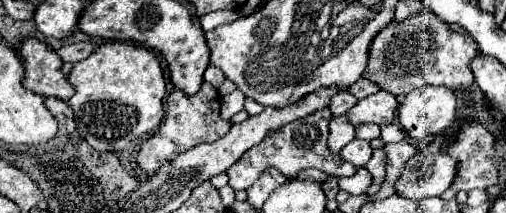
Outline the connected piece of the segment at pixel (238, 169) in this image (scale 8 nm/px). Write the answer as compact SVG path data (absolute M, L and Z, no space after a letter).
M322 109L322 111L316 111L304 119L298 119L298 121L292 121L288 125L284 125L282 129L276 129L276 131L270 131L266 135L266 139L262 139L256 147L252 147L250 151L246 151L240 161L236 161L230 169L228 169L228 177L230 177L230 187L232 189L248 189L256 183L256 179L270 167L282 171L282 175L286 179L296 179L298 171L302 169L320 169L328 175L334 175L334 177L342 177L342 175L354 175L358 169L346 161L342 161L340 157L332 155L328 151L328 145L326 145L326 139L328 139L328 123L332 119L332 111L328 109Z

